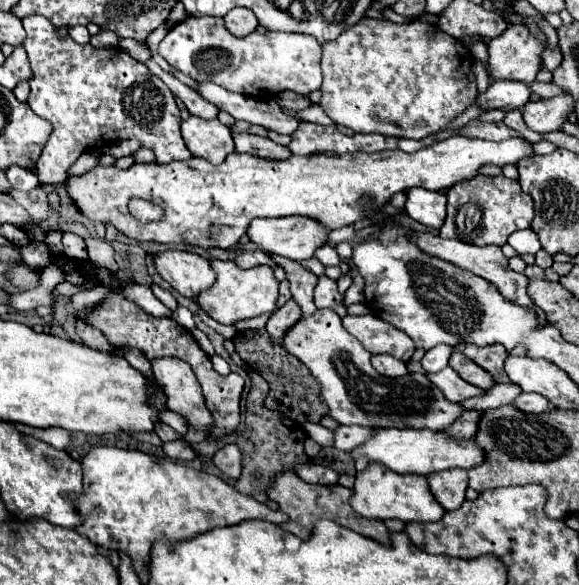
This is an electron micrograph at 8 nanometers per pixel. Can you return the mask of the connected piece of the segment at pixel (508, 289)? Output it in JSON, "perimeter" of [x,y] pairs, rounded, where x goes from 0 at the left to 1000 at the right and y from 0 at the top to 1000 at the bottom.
{"perimeter":[[[718,397],[718,400],[712,403],[712,410],[715,410],[736,434],[753,438],[753,441],[763,441],[763,444],[770,444],[770,448],[781,448],[781,451],[788,451],[788,455],[794,455],[794,458],[805,458],[805,462],[819,465],[822,472],[839,475],[843,482],[850,482],[850,485],[864,496],[864,503],[867,503],[870,509],[877,509],[877,513],[884,513],[884,516],[891,516],[891,520],[898,520],[898,523],[919,526],[919,513],[915,513],[915,506],[912,506],[912,499],[908,499],[908,492],[912,492],[912,475],[908,475],[905,468],[891,468],[888,462],[877,458],[877,441],[867,434],[864,421],[819,421],[819,417],[805,417],[805,414],[798,414],[798,410],[767,410],[767,407],[760,407],[760,403],[725,400],[725,397]]]}

